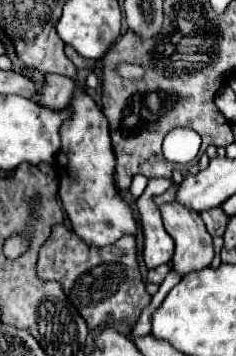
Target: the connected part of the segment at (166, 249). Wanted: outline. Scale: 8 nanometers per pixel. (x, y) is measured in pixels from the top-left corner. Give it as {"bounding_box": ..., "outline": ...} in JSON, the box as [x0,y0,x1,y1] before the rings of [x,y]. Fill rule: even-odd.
{"bounding_box":[137,178,173,268],"outline":[[[151,178],[145,192],[137,200],[139,218],[145,236],[143,258],[147,268],[157,268],[173,258],[173,238],[165,232],[159,206],[155,204],[155,196],[161,196],[171,184],[173,182],[165,178]]]}

